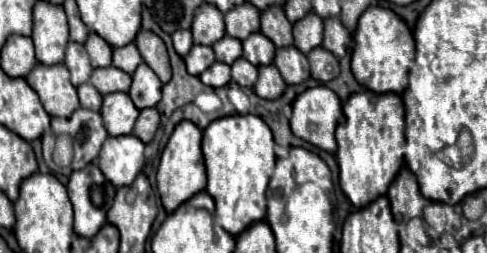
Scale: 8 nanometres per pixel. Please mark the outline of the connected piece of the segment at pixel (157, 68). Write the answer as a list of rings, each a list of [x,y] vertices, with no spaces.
[[[141,29],[137,33],[137,37],[135,37],[135,45],[137,45],[143,61],[157,73],[157,77],[163,83],[169,83],[171,65],[169,65],[169,57],[167,57],[165,43],[155,33]]]

